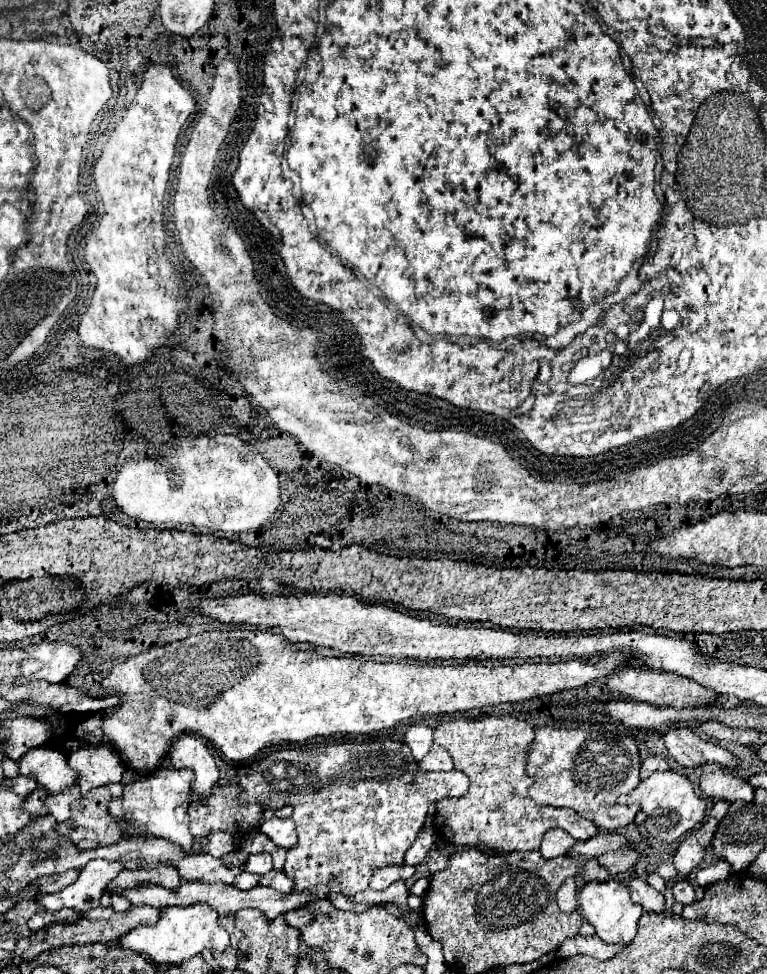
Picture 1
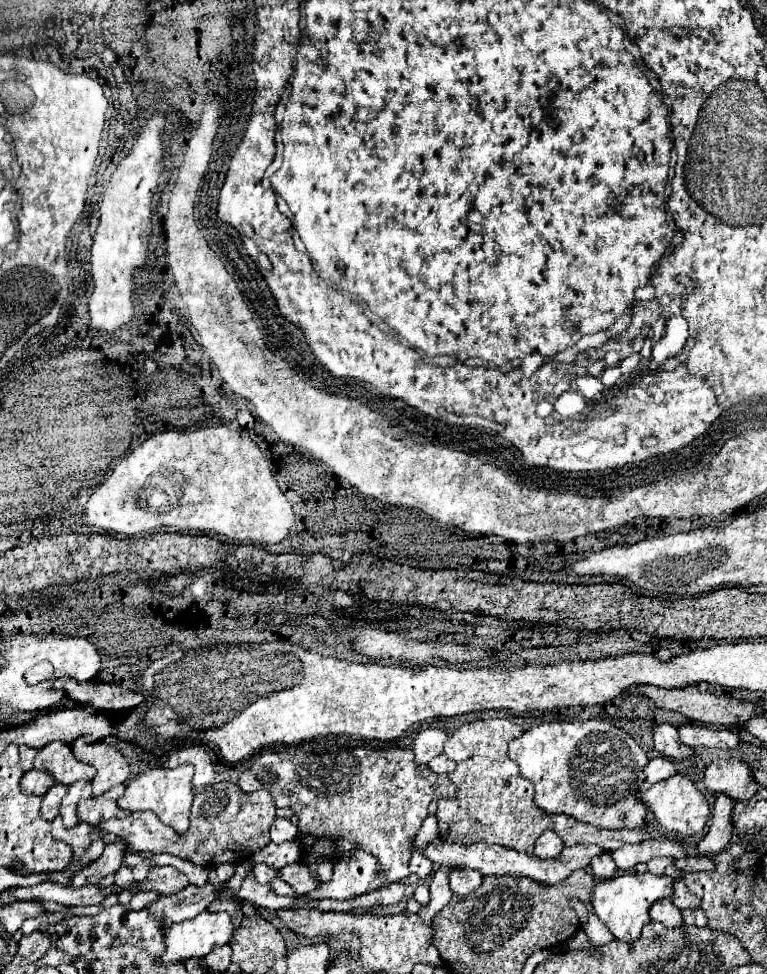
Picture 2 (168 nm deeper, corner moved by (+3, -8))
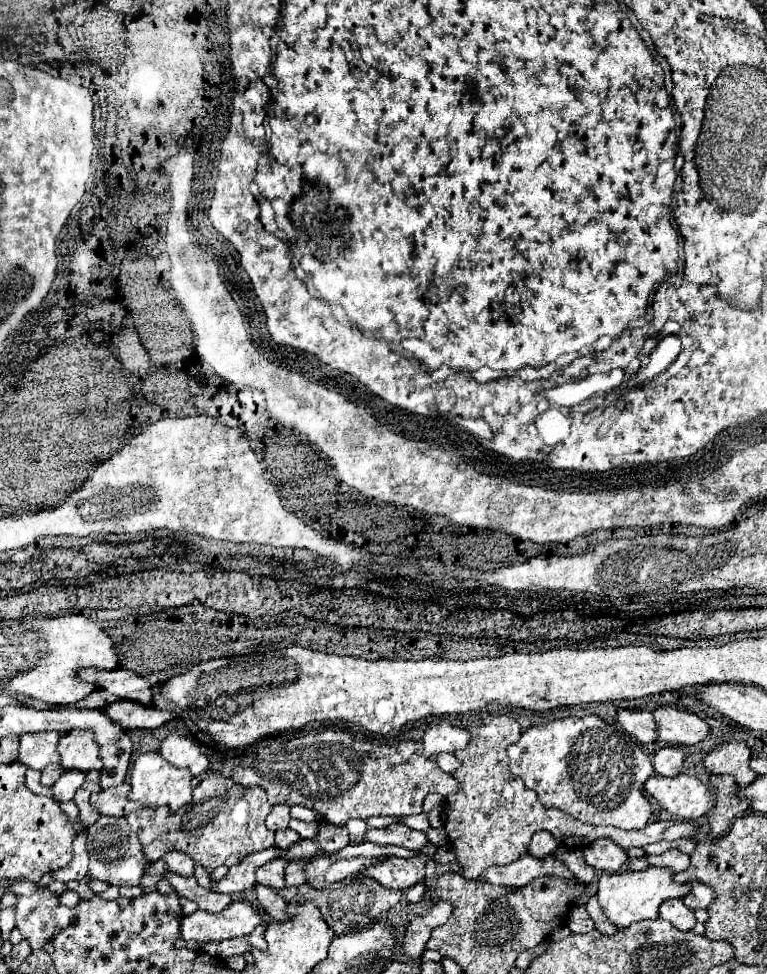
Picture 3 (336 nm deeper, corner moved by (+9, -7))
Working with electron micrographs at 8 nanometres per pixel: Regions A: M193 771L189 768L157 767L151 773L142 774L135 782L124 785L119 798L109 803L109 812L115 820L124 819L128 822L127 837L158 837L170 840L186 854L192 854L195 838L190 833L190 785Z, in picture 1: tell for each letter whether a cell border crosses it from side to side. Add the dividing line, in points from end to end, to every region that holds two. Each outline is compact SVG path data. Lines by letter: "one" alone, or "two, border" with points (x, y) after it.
A: one

